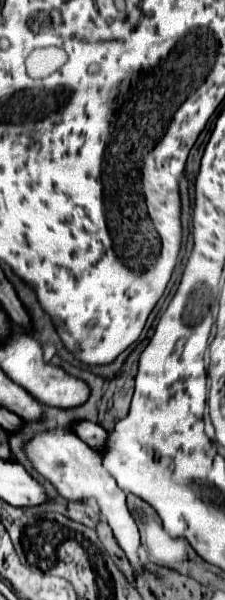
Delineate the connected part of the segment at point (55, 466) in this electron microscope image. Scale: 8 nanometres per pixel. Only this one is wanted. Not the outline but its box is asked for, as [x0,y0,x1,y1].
[26,429,142,571]

